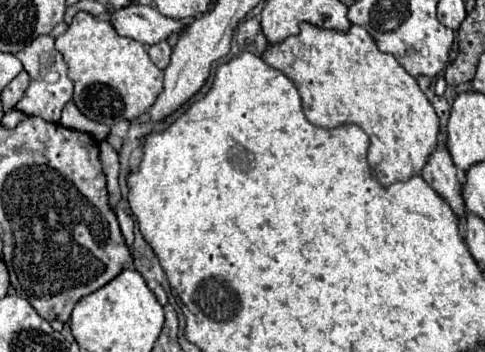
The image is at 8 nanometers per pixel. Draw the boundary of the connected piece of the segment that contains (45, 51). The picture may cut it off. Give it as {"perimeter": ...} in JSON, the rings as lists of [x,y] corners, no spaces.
{"perimeter":[[[50,35],[36,37],[30,45],[26,45],[22,51],[18,51],[16,57],[22,61],[22,65],[26,67],[28,75],[30,75],[30,85],[28,85],[24,97],[20,99],[20,103],[16,105],[16,109],[24,111],[26,115],[42,117],[48,123],[58,123],[62,109],[72,99],[74,83],[68,77],[68,67],[64,63],[62,53],[54,47],[54,37],[50,37]]]}

